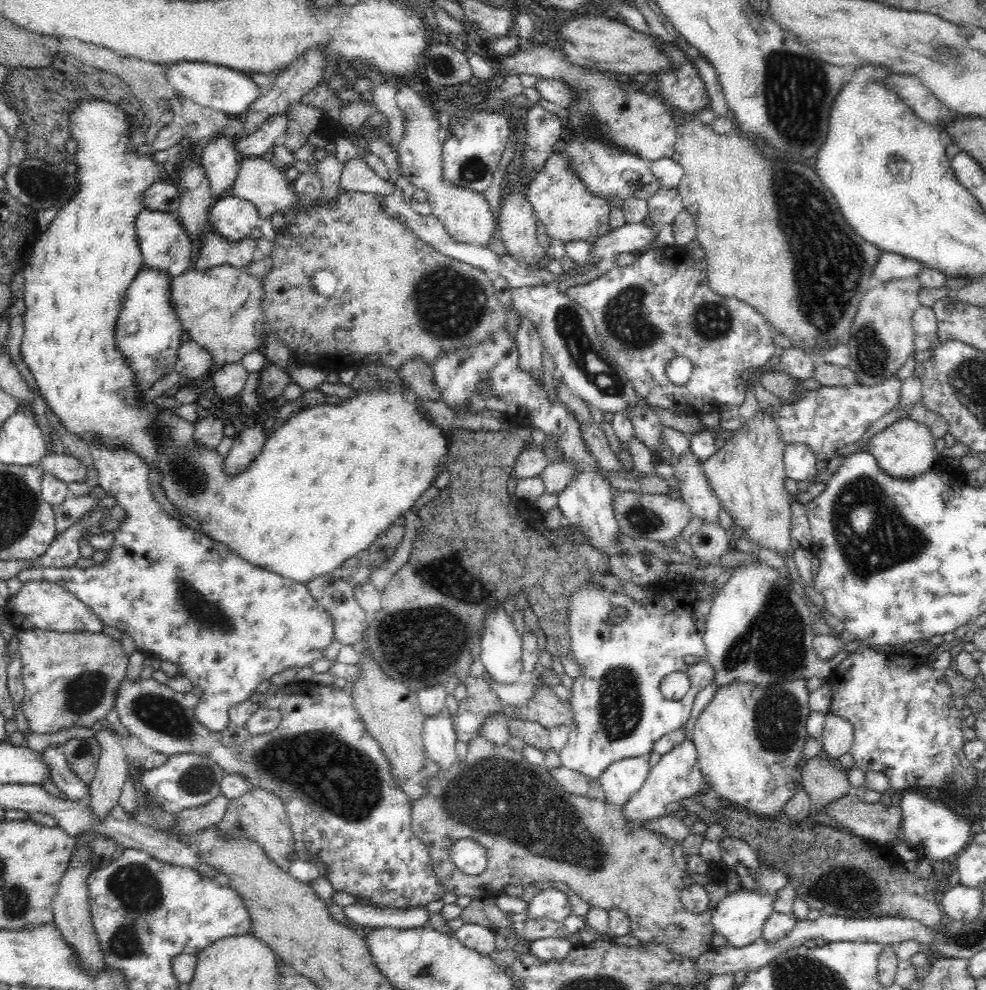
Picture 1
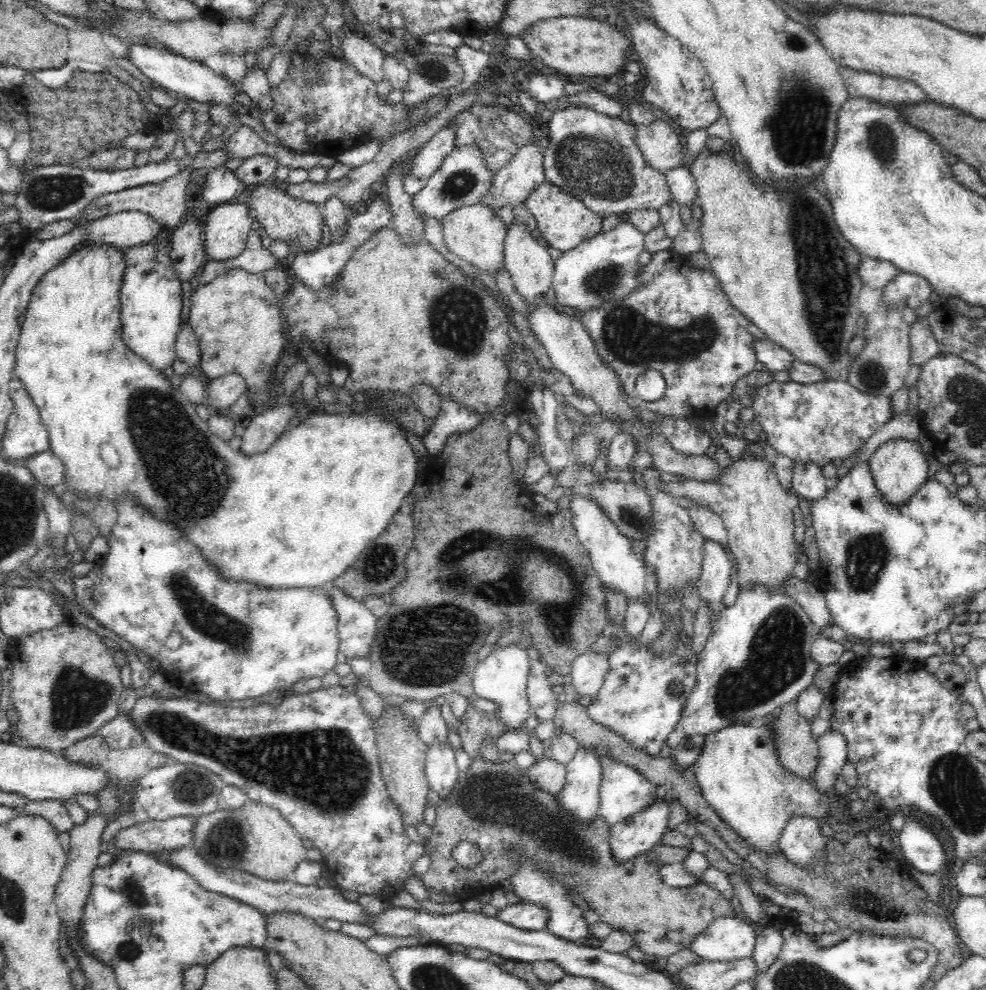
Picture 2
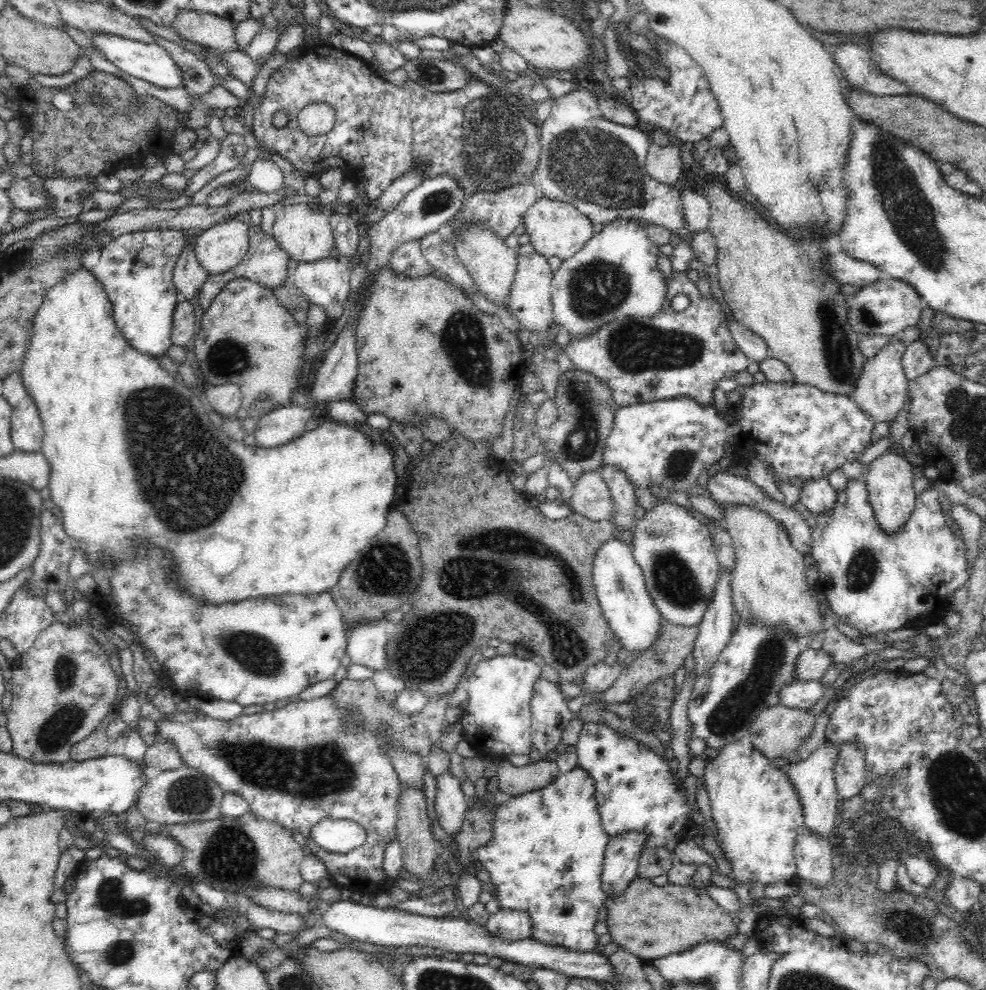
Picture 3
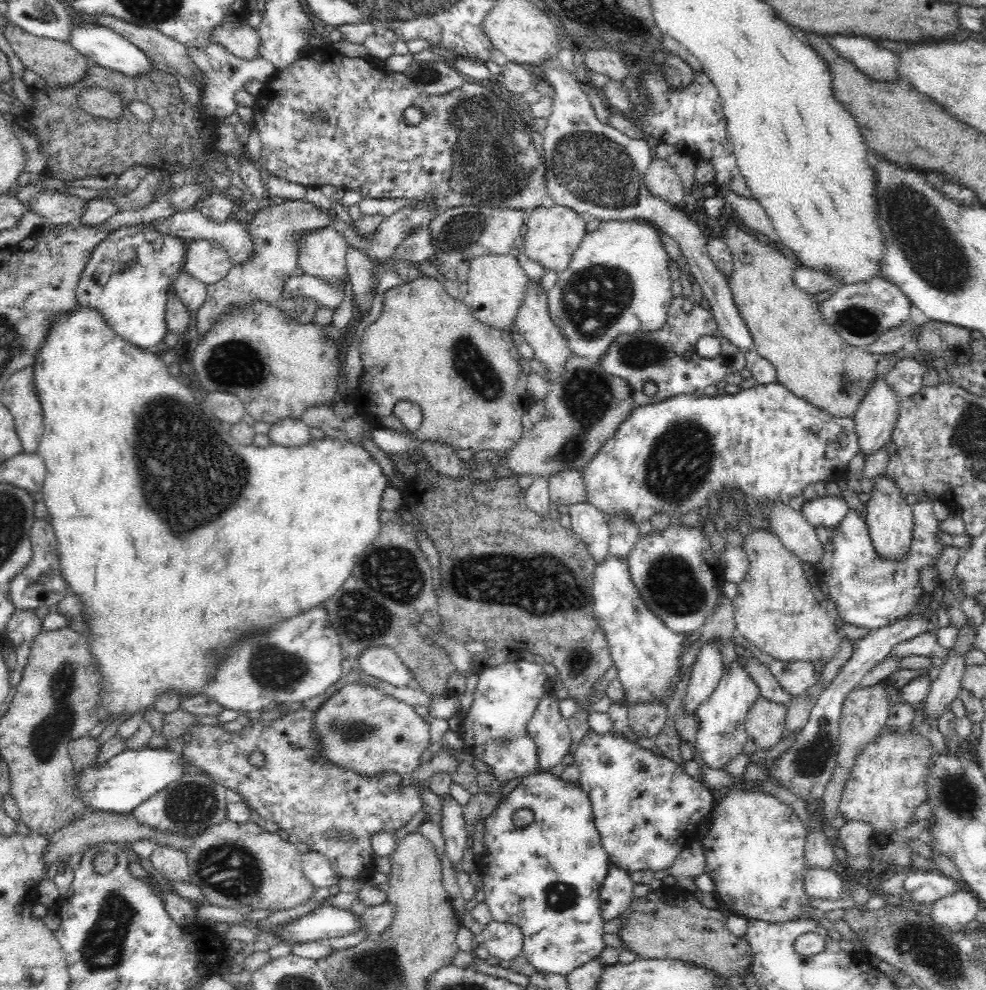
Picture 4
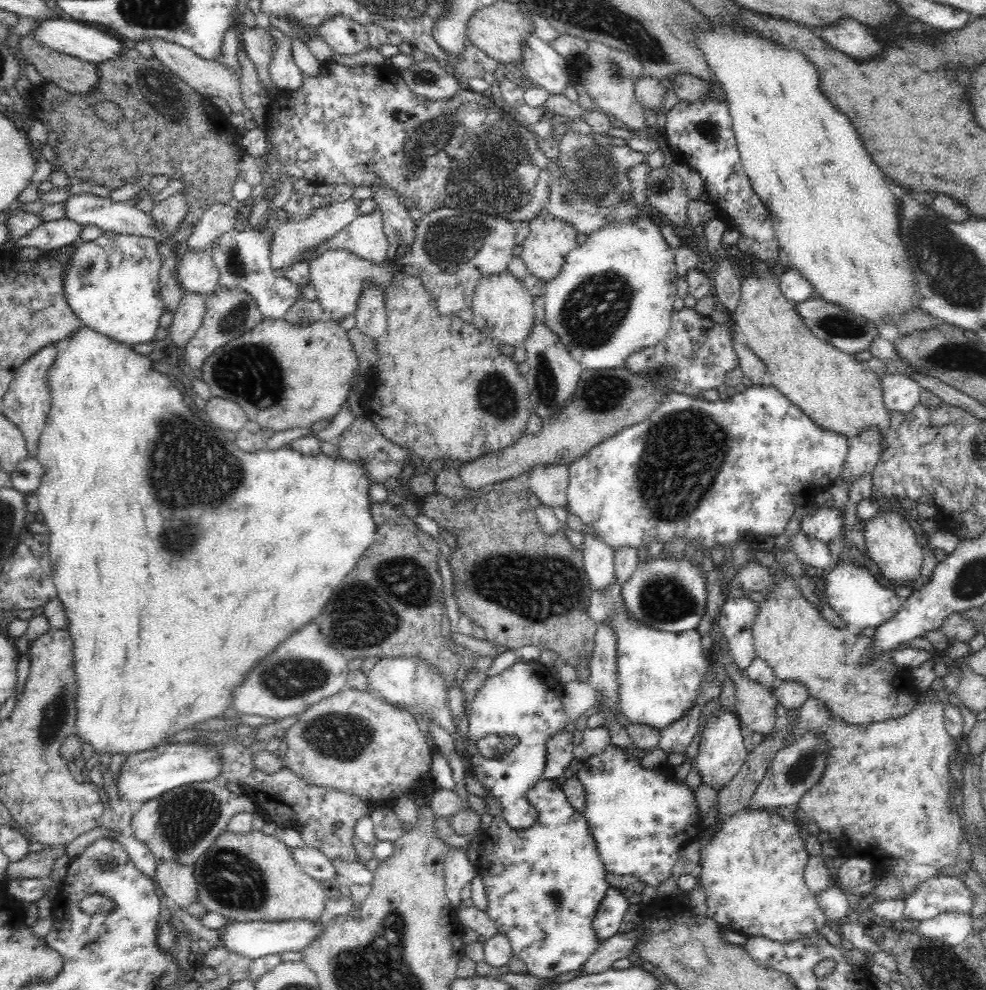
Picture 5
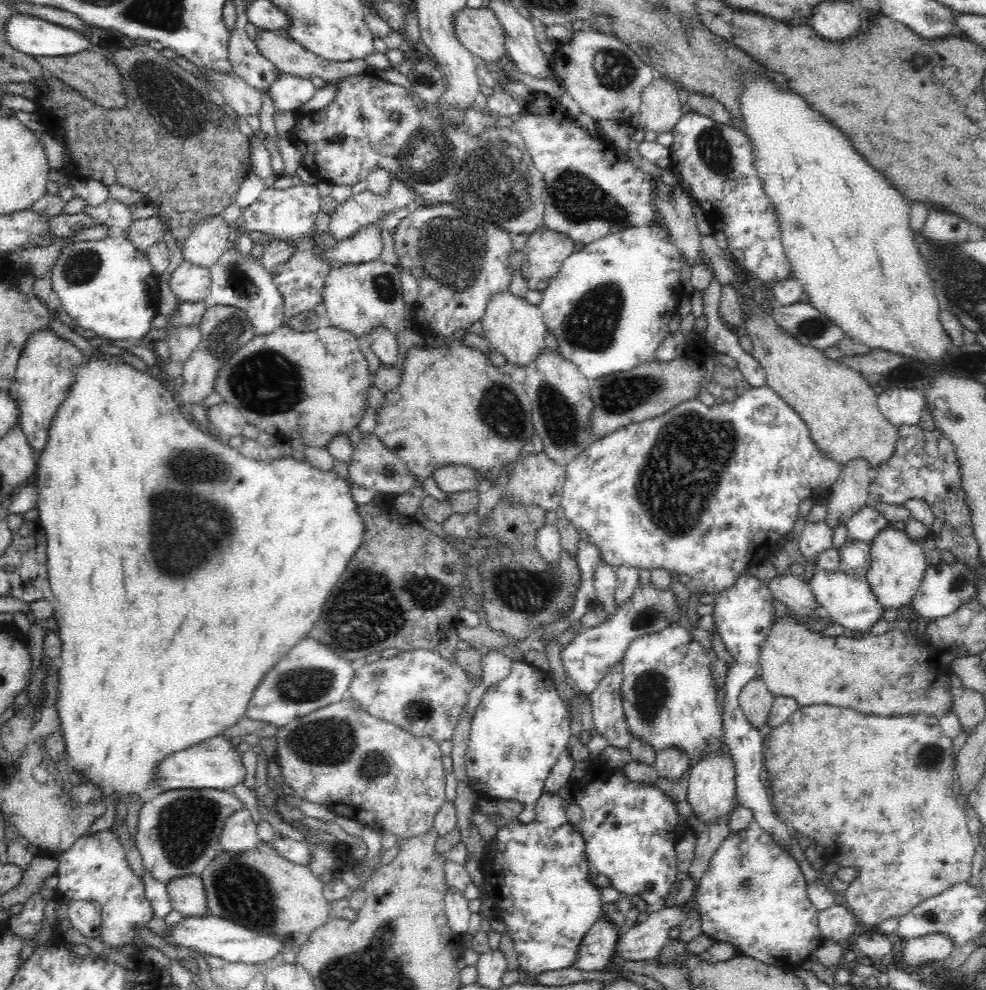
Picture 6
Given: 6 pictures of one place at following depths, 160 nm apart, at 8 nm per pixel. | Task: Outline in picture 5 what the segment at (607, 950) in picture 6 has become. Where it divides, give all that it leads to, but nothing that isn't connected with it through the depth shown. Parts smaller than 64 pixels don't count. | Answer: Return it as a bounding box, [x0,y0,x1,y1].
[593,887,629,944]

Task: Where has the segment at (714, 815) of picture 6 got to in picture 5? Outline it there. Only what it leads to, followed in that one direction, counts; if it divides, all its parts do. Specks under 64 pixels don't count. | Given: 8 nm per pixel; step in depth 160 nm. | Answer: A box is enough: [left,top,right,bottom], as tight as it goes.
[694,712,747,792]

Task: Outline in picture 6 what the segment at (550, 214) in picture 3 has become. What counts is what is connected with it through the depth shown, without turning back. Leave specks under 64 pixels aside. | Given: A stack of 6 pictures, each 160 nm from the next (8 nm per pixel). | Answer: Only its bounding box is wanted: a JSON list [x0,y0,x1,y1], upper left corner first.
[518,226,574,292]

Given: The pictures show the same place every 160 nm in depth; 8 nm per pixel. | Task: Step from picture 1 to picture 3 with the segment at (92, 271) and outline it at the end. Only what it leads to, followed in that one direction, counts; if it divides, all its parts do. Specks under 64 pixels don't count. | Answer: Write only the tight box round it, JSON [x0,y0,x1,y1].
[20,269,397,606]

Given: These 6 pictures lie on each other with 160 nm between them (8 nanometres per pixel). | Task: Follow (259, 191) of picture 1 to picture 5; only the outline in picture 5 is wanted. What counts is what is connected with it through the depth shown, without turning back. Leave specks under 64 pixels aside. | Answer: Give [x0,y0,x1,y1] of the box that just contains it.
[309,250,400,323]

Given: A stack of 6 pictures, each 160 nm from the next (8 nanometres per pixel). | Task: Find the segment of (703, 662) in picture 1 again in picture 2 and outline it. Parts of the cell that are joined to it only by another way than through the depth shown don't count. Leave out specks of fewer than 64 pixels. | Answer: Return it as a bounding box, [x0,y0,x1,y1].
[554,624,698,827]

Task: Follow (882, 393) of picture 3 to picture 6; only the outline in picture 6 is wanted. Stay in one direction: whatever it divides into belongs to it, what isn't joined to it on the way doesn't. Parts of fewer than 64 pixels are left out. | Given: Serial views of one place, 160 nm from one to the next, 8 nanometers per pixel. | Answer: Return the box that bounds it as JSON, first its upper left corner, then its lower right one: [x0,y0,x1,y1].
[824,460,873,534]

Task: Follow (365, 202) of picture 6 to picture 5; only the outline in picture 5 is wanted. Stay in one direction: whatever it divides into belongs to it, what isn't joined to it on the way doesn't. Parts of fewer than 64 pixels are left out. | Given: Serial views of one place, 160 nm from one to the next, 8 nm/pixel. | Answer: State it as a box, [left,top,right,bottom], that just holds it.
[261,198,362,273]

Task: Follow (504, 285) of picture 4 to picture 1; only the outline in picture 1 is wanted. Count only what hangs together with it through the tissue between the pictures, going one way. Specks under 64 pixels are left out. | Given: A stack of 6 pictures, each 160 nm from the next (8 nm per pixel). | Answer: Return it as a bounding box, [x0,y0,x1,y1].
[395,80,497,247]

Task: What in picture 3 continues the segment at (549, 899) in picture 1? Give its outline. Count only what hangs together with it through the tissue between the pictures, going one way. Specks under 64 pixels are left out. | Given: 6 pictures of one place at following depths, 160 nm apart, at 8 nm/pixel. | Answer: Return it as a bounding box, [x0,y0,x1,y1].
[483,910,531,942]

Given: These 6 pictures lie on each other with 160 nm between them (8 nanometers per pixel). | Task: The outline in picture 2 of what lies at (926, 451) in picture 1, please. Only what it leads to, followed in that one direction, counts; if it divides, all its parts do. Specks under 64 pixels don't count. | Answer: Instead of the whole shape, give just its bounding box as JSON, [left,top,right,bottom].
[869,440,929,508]

